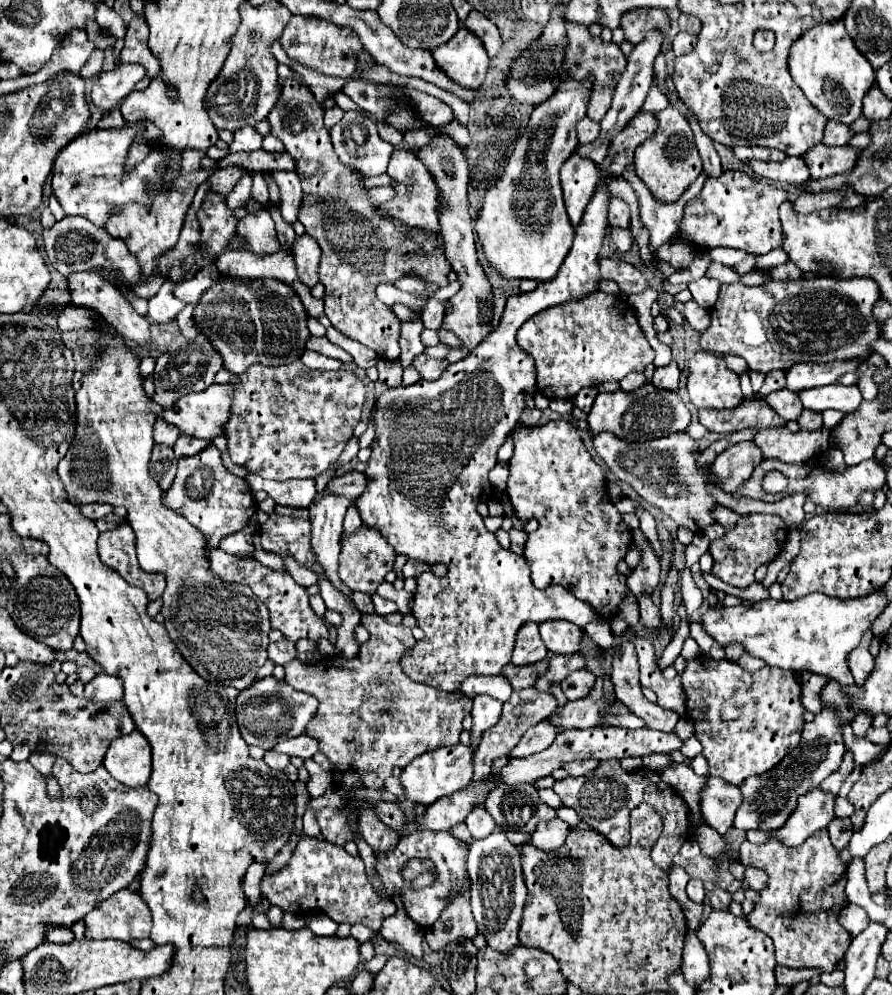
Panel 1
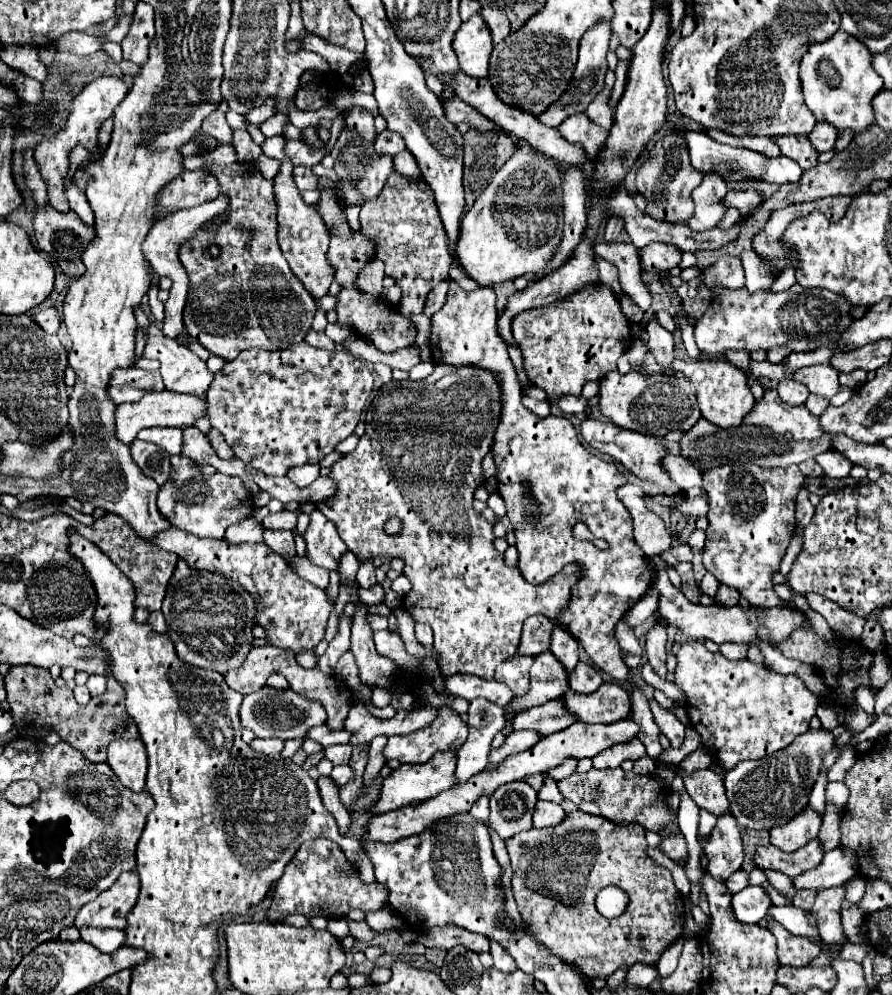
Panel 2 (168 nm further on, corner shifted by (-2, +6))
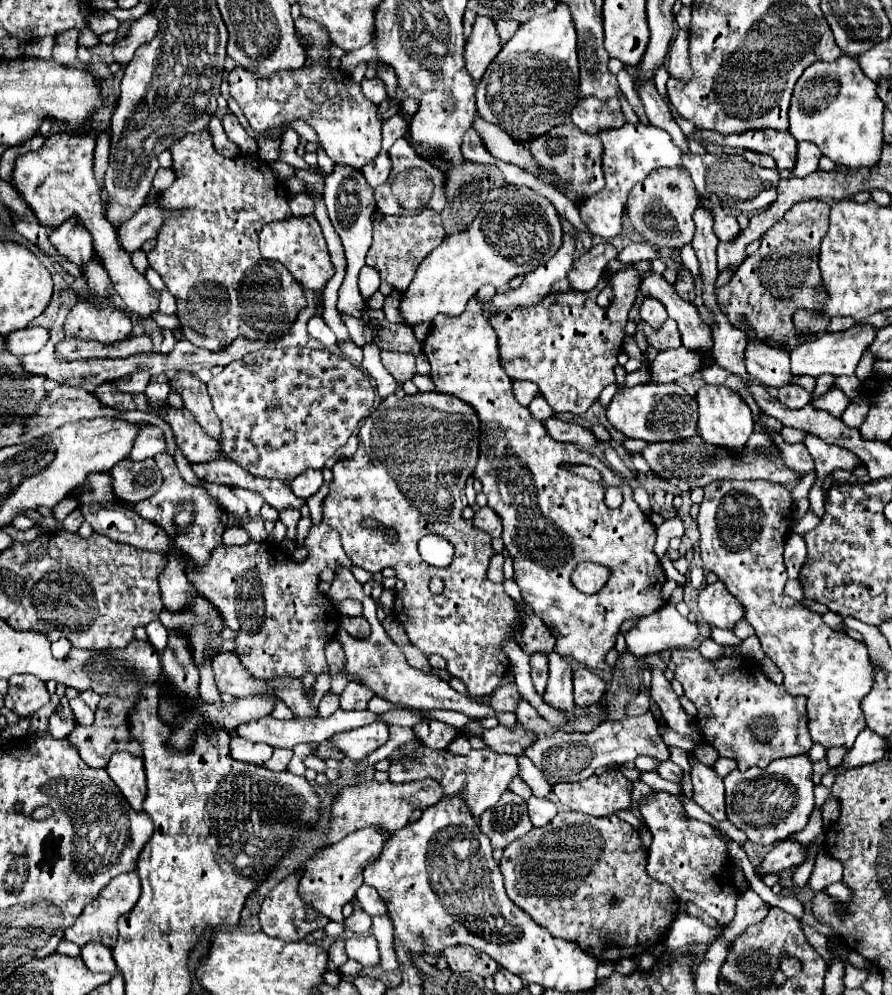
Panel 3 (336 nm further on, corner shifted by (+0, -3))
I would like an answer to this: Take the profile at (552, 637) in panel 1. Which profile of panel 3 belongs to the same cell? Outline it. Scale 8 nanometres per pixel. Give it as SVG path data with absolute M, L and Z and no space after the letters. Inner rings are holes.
M557 652L549 654L549 684L543 700L559 710L571 710L575 706L571 692L573 670L569 662Z

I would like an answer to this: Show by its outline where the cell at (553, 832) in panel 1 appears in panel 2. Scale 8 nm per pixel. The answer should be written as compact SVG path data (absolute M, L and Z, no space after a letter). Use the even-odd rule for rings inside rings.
M539 799L533 811L533 827L553 827L561 823L563 817L565 817L565 811L561 809L561 805Z

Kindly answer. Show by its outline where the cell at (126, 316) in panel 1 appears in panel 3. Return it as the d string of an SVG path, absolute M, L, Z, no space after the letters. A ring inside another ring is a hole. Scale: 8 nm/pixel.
M181 370L179 378L171 380L171 390L183 398L183 406L195 416L195 420L203 426L203 430L209 436L219 438L221 426L219 426L219 418L213 412L207 386L193 372Z

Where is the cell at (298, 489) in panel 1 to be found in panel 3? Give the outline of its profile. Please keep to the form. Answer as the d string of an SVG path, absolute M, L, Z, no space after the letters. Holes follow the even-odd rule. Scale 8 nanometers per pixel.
M307 470L303 472L303 476L297 476L291 482L291 490L301 496L301 498L309 498L311 494L315 494L323 484L323 476L321 470Z

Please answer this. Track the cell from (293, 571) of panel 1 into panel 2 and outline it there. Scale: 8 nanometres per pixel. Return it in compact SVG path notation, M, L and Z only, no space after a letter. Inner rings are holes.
M263 529L263 541L277 551L279 555L283 555L283 559L291 559L295 555L295 539L293 539L293 531L271 531L271 529Z

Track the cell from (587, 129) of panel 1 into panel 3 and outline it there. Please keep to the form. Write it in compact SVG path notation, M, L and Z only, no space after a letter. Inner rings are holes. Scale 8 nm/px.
M573 122L551 128L549 132L537 136L529 146L531 154L543 168L555 170L557 174L561 174L561 178L567 180L567 192L569 192L567 196L571 196L571 198L593 196L595 192L599 192L605 186L605 178L603 178L603 170L601 170L601 156L603 156L601 148L603 148L603 144L599 144L597 136L587 136L585 132L575 128Z

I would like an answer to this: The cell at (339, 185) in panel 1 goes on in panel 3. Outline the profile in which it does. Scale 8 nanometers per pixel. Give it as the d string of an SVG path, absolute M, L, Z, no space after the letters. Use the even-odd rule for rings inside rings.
M381 350L383 366L393 374L397 384L401 386L407 376L415 374L415 356L409 352L395 352L395 350Z

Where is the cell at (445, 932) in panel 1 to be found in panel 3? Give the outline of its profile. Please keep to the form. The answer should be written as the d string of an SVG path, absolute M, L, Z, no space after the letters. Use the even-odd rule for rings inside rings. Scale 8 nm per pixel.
M451 946L451 948L445 948L441 956L447 960L451 972L475 972L487 978L499 968L499 964L491 960L491 956L477 952L471 946Z

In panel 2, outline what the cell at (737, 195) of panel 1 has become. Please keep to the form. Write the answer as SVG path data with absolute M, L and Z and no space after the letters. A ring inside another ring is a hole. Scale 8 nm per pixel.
M755 189L729 191L727 197L723 199L725 207L737 207L741 213L753 213L761 201L763 201L763 197Z

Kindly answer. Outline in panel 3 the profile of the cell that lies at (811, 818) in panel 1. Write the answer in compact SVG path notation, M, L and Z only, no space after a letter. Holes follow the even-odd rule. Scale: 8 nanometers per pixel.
M781 840L779 844L773 846L773 850L765 856L761 870L757 872L761 878L769 872L781 872L785 868L793 868L793 866L801 866L805 862L805 844L797 842L797 840Z

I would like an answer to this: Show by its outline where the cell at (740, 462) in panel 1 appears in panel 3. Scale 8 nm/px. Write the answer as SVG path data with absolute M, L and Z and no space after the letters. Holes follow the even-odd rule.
M717 480L717 482L711 482L705 486L705 498L701 502L701 510L699 510L699 518L697 518L697 526L699 526L699 532L701 532L701 542L699 542L699 550L701 550L701 560L703 560L703 568L709 570L709 572L715 572L717 578L727 586L727 590L739 600L739 604L743 606L743 614L745 614L745 620L755 628L755 634L761 642L761 648L765 652L767 658L771 658L779 670L783 672L785 676L785 688L789 694L793 696L805 696L807 698L807 716L809 716L809 732L811 732L811 738L813 742L819 742L823 748L831 748L831 746L847 746L851 748L857 734L865 728L865 716L861 712L861 700L869 694L871 686L875 684L875 670L869 662L869 654L867 654L867 646L863 642L857 642L853 640L851 636L847 636L845 632L835 632L831 630L823 618L807 608L803 608L797 600L793 598L787 598L783 594L783 586L787 582L787 572L785 572L785 564L783 564L783 546L785 546L785 540L787 536L791 534L791 524L793 524L793 498L791 498L791 492L781 486L781 484L775 484L775 482L767 482L767 480Z

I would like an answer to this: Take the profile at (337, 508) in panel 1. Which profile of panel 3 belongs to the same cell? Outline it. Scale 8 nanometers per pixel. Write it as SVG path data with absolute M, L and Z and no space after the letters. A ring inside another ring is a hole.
M349 680L347 688L341 692L341 708L343 710L363 710L371 700L369 688L361 680Z

